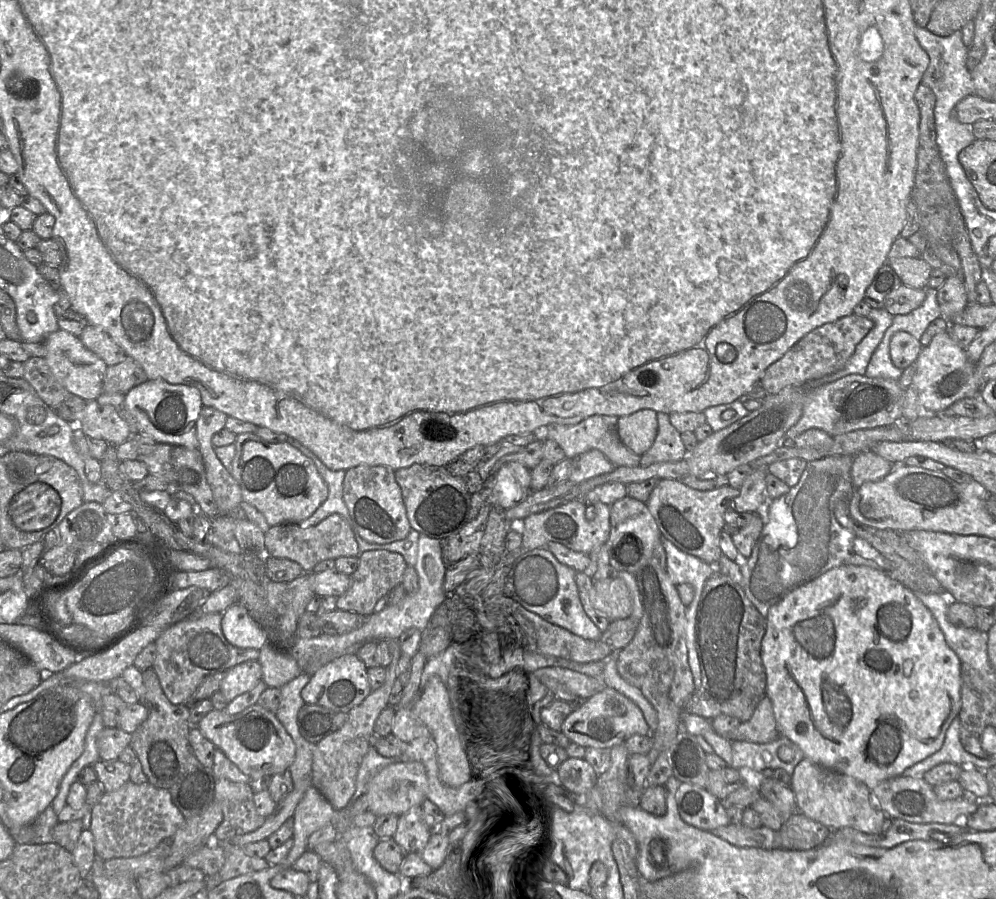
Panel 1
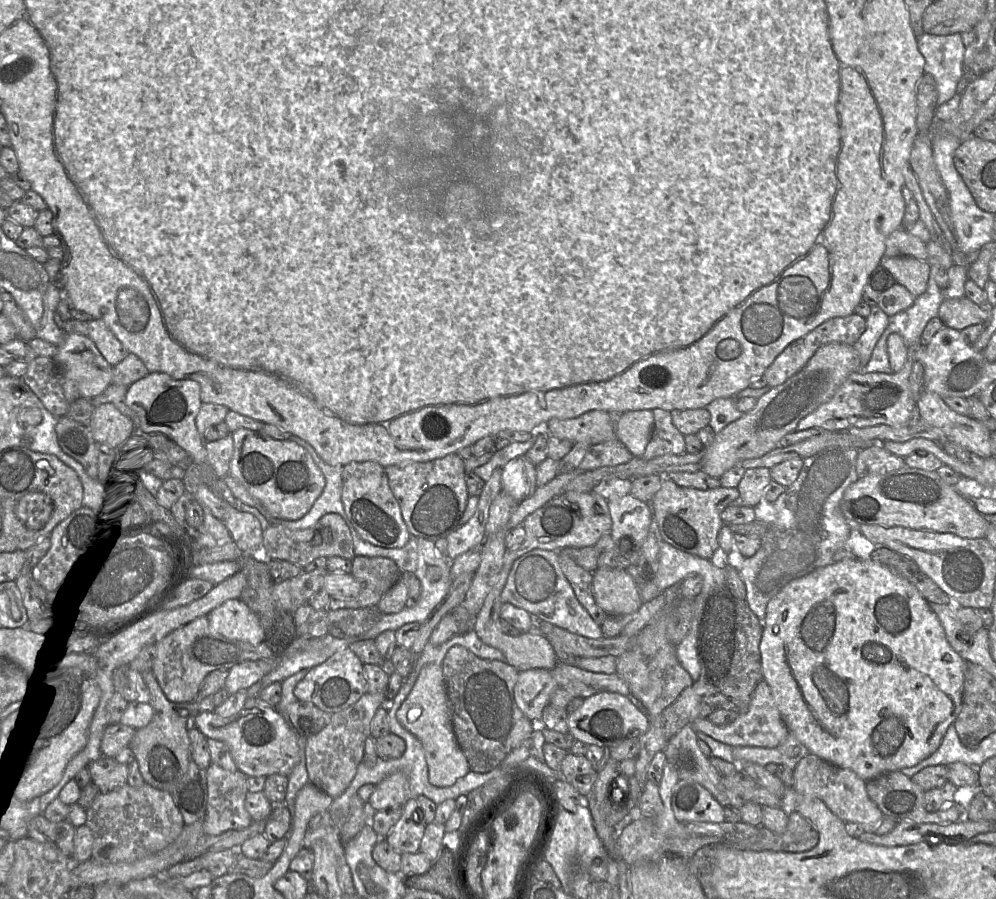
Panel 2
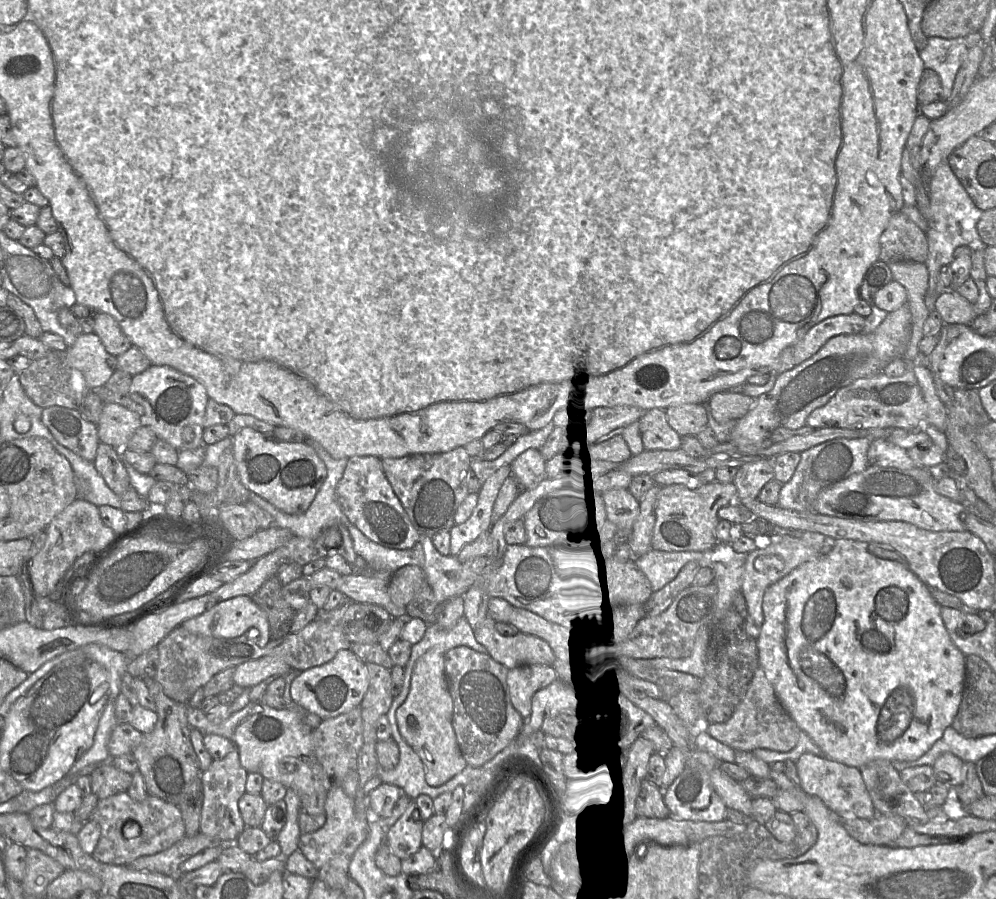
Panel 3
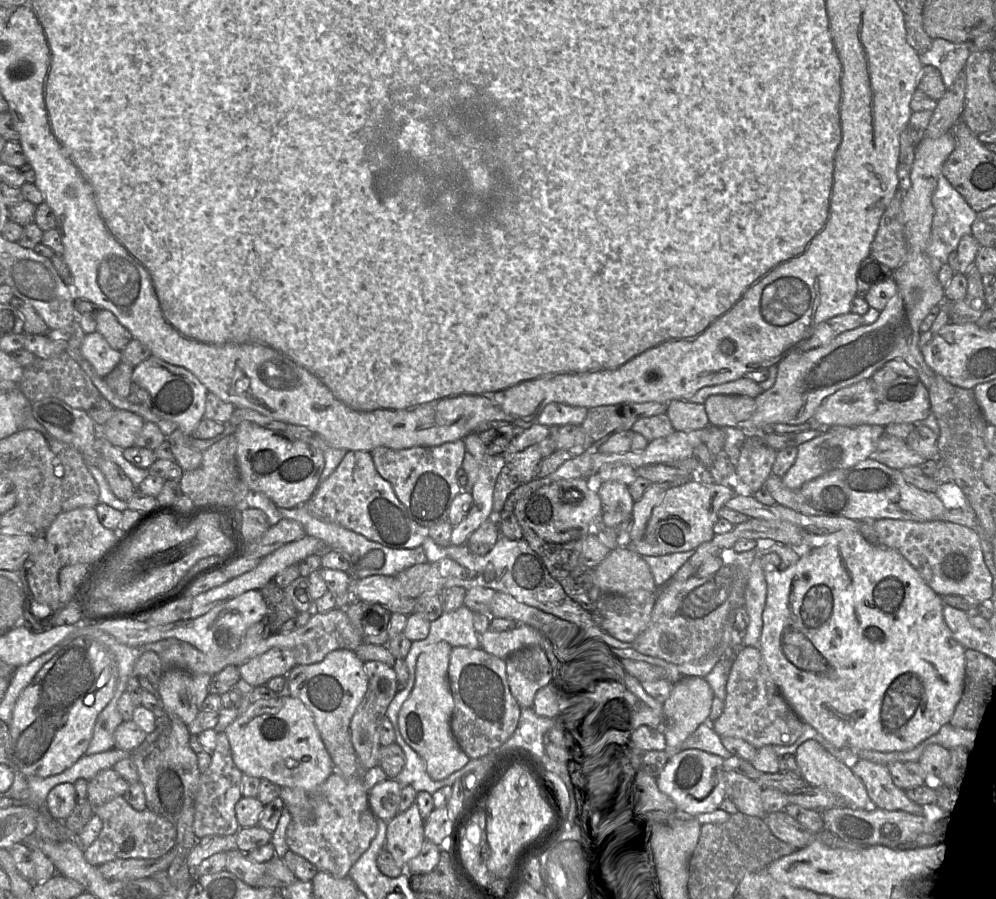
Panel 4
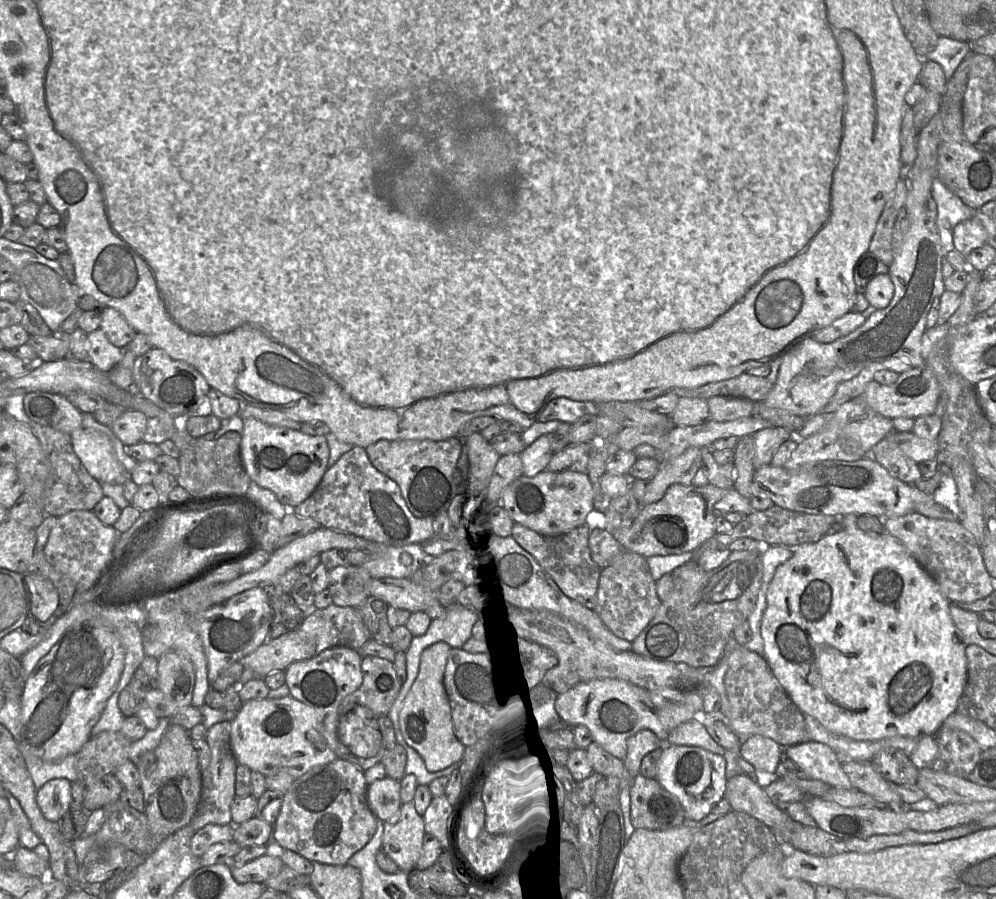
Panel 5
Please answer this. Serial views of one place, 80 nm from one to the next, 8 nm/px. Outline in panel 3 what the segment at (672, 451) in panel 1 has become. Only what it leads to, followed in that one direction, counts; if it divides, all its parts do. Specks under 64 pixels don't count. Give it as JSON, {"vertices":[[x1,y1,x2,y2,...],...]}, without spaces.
{"vertices":[[653,408,646,411,638,423,645,450,681,449,681,436,669,425,664,410]]}

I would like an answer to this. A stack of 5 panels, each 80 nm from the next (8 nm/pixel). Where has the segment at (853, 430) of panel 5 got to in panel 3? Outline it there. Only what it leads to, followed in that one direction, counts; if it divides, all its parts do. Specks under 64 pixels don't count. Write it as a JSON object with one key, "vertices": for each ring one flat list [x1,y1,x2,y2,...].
{"vertices":[[866,437,839,438,803,451,792,478,782,485,777,506,797,512,816,513,813,506,820,492,868,467,867,452,871,442]]}

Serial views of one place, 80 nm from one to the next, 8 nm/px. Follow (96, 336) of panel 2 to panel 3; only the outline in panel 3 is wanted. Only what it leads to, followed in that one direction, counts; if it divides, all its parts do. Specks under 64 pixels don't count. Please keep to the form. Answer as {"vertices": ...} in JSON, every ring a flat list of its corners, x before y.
{"vertices":[[97,312,94,316,94,333,102,341,105,349,113,356,120,356,131,347,131,342,118,322,109,314]]}

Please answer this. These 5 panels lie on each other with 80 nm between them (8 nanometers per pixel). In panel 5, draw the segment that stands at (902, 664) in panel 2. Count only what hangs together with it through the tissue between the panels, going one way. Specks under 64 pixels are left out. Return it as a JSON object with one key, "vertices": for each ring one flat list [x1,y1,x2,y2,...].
{"vertices":[[846,514,838,518,840,524,842,524,842,529,840,531,827,534,817,542,799,545,793,550,793,556,776,569,775,574,768,586,766,609,763,613,761,622,761,635,764,641,764,658,779,683,782,685,792,701,798,706,801,712,803,714,814,717,825,729,833,734,862,741,881,740,895,736,913,738,920,738,922,736,935,736,935,734,941,729,943,722,956,711,959,698,963,693,967,681,967,646,962,641,959,631,951,618,949,612,950,601,942,594,933,578,909,554,909,552,898,539,888,533,867,534,863,532,862,530,858,529,856,525,858,518,856,514]]}

